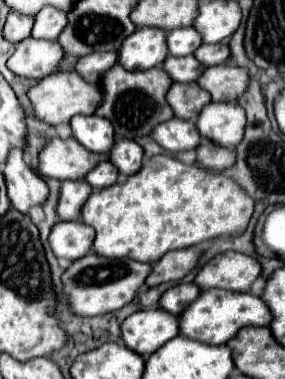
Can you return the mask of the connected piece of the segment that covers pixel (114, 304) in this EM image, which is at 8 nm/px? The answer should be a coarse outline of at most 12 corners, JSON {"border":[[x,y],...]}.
{"border":[[91,252],[61,276],[75,314],[135,298],[151,264]]}

